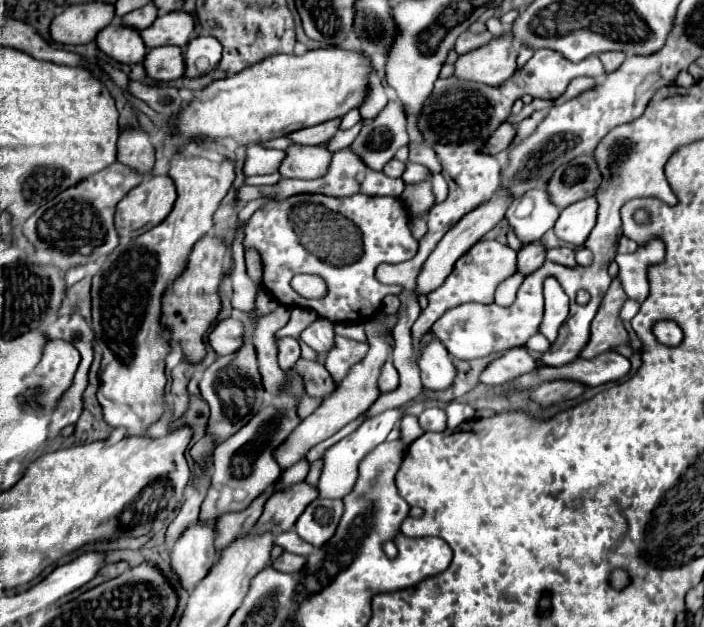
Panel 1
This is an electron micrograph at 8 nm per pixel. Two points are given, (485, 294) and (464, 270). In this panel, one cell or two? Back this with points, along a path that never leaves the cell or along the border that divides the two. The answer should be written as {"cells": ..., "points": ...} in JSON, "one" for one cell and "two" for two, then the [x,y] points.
{"cells":"one","points":[[481,284]]}

